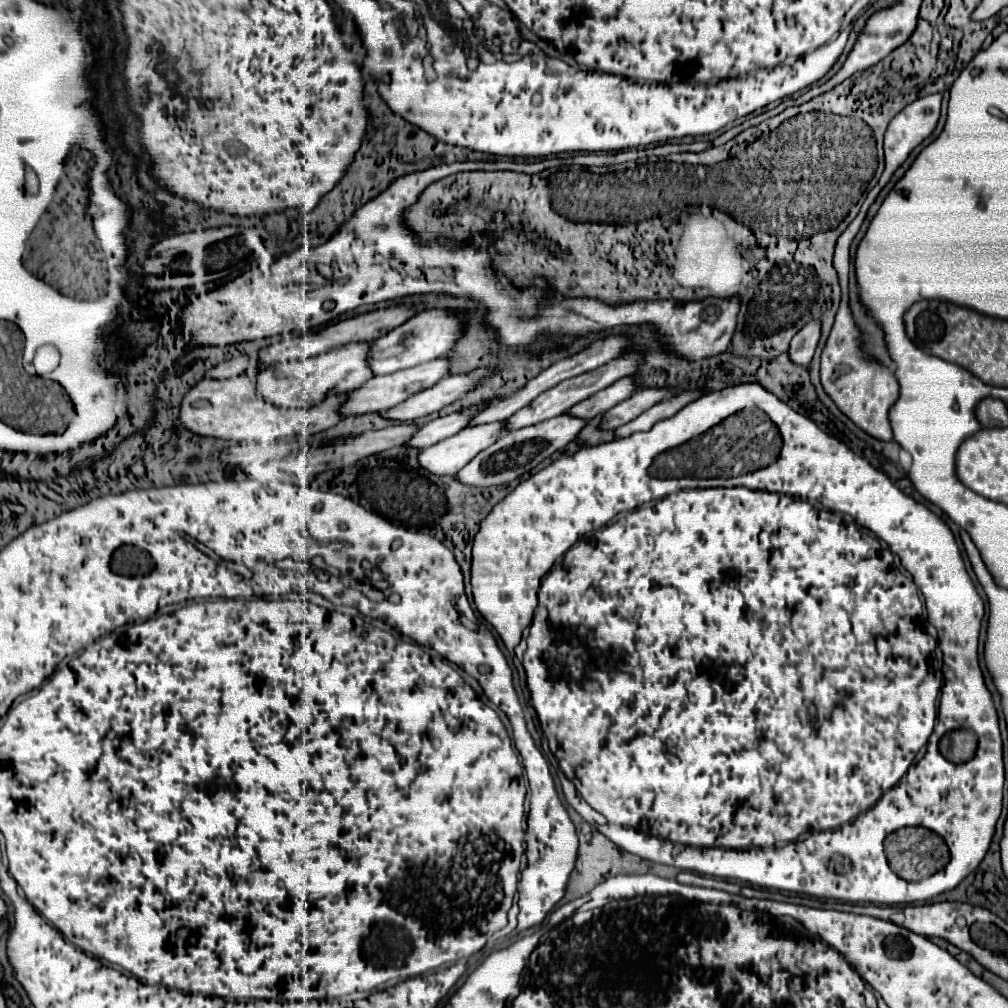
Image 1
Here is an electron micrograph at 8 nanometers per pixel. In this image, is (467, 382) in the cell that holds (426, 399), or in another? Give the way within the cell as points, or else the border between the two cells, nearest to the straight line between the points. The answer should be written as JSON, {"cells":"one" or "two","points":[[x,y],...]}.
{"cells":"one","points":[[446,388]]}

